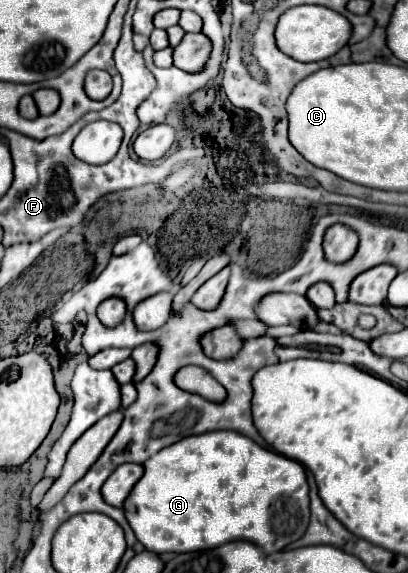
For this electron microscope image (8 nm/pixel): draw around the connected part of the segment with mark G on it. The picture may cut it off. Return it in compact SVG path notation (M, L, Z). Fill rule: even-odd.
M215 430L187 436L145 460L143 476L125 500L123 510L137 540L155 554L217 548L231 540L249 540L273 554L305 534L309 526L309 486L299 462L273 454L243 434Z

